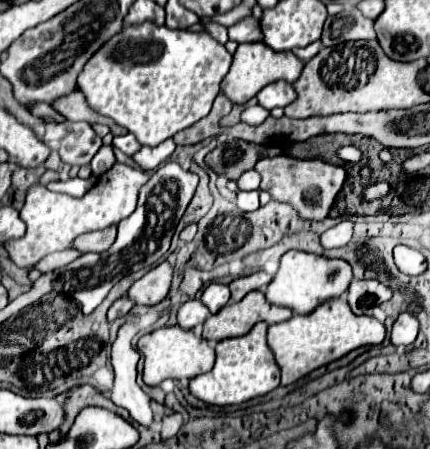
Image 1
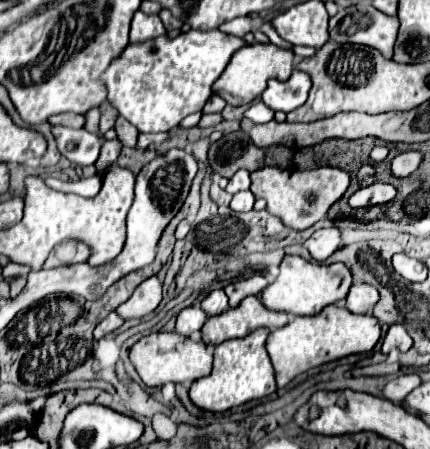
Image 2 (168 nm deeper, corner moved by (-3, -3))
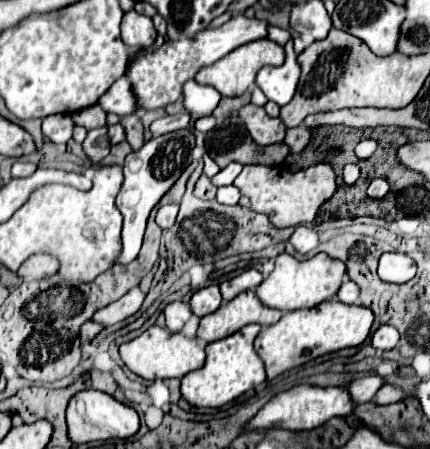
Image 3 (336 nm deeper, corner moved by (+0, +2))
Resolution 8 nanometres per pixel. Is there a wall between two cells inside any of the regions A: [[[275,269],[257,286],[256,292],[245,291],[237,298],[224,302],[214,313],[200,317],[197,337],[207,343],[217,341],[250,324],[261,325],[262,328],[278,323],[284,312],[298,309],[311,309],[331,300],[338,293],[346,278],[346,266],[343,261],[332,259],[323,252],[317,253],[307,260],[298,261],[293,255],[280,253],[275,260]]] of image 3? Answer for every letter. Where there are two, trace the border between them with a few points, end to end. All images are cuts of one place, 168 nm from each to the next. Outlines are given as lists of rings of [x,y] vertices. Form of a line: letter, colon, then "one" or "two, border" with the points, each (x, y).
A: two, border (256, 292), (256, 296), (264, 304), (272, 308), (278, 308), (283, 312)

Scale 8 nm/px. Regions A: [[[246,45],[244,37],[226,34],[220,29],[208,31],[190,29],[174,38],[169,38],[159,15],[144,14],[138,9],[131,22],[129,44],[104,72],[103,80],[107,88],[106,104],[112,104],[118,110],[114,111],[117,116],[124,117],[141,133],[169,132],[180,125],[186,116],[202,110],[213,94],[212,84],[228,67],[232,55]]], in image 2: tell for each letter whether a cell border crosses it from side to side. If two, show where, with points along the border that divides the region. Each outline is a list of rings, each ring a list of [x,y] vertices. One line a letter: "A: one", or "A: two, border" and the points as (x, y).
A: two, border (166, 35), (160, 35), (154, 39), (141, 42), (129, 43)

